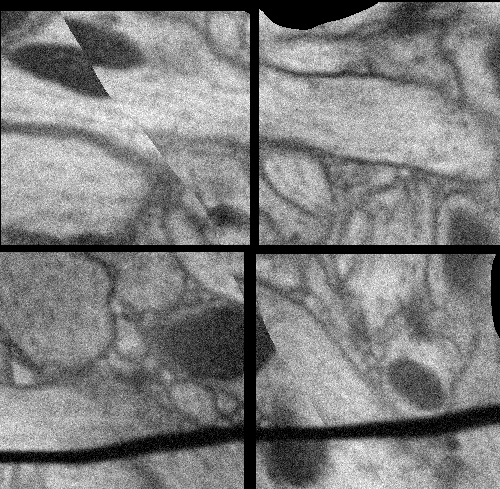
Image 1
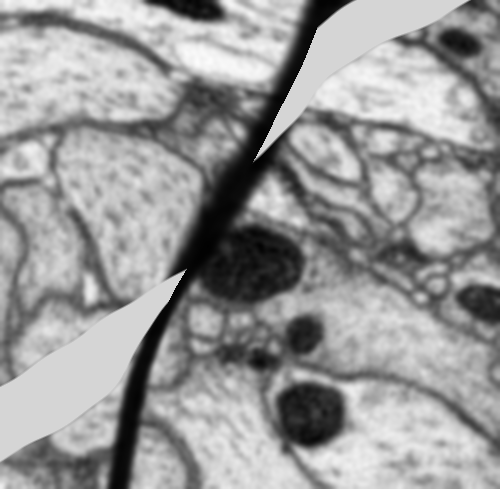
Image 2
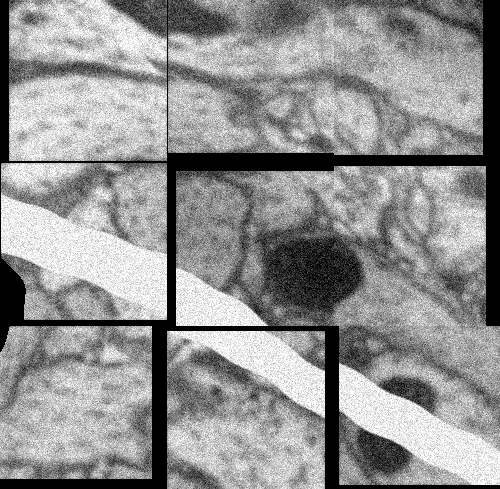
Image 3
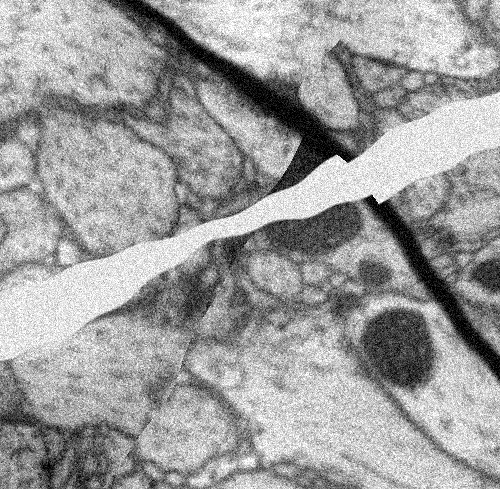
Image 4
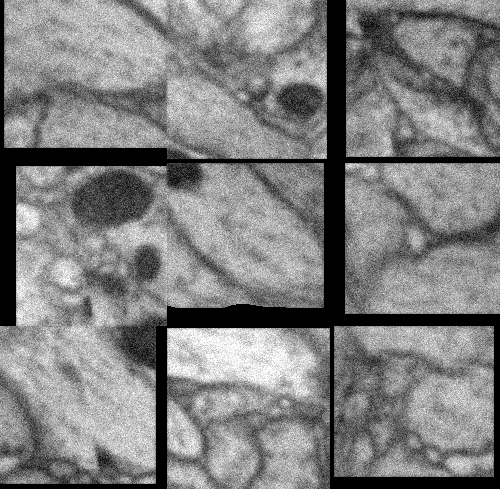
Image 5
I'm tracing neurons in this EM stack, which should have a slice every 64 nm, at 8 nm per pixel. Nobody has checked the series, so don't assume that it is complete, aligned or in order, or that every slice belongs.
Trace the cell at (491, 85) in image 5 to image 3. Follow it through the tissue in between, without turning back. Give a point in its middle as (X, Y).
(354, 115)

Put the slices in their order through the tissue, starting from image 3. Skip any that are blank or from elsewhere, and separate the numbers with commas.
3, 1, 4, 2, 5

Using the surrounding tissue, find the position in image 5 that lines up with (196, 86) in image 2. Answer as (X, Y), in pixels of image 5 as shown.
(365, 22)

